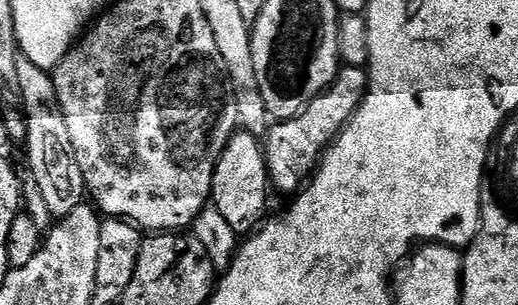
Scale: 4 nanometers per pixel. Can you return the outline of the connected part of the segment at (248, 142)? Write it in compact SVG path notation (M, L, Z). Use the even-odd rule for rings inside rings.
M245 131L235 132L216 163L213 207L224 215L226 222L232 226L232 231L249 235L263 224L267 216L266 204L270 201L270 193L272 194L270 170L266 168L266 154L259 138Z

